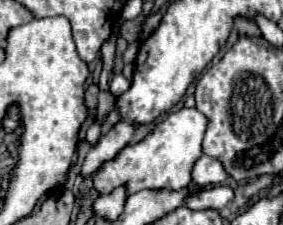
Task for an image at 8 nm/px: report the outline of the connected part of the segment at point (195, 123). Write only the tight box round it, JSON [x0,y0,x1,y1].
[93,109,207,193]

